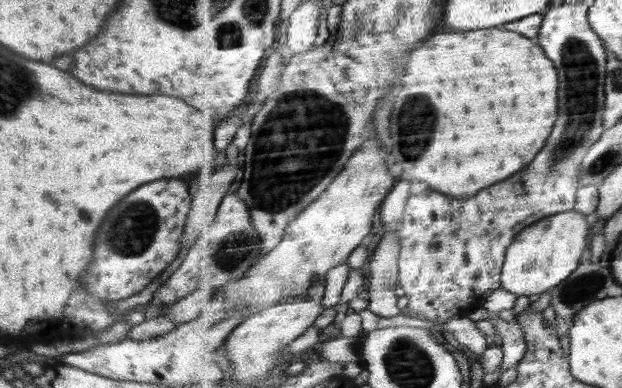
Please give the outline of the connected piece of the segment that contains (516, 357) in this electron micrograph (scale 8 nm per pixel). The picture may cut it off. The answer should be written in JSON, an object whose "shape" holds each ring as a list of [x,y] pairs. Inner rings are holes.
{"shape":[[[500,318],[496,322],[497,329],[503,337],[505,358],[503,365],[506,369],[516,367],[526,357],[529,343],[523,323],[517,318],[511,321]]]}

